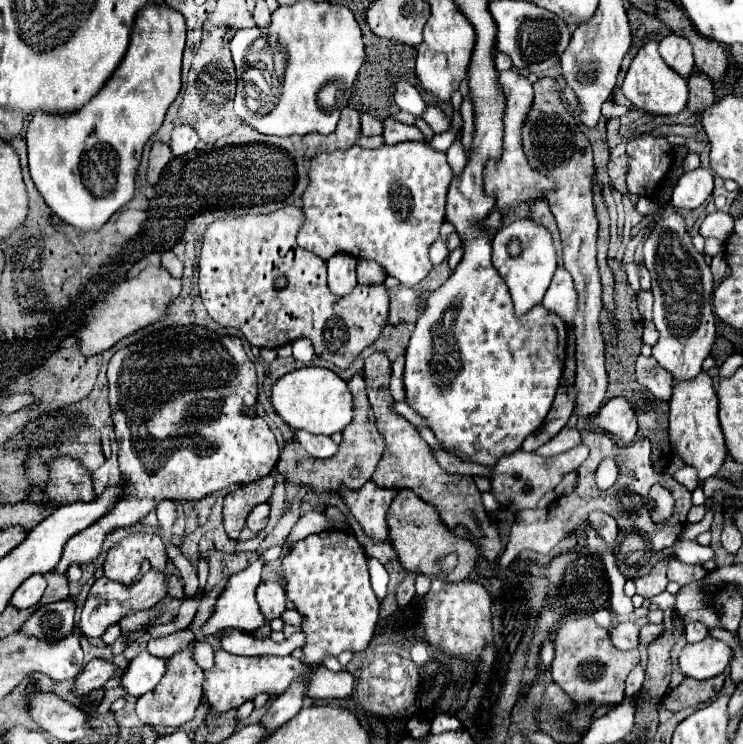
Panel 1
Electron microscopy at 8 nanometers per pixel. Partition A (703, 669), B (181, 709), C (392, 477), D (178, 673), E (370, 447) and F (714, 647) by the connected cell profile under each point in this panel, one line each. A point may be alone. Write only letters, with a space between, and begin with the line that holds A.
A F
B D
C
E

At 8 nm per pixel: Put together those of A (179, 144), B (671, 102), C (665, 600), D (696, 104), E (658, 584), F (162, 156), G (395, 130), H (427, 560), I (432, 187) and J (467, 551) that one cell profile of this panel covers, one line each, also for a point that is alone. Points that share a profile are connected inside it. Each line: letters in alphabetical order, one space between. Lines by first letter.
A
B
C
D
E
F
G
H J
I

